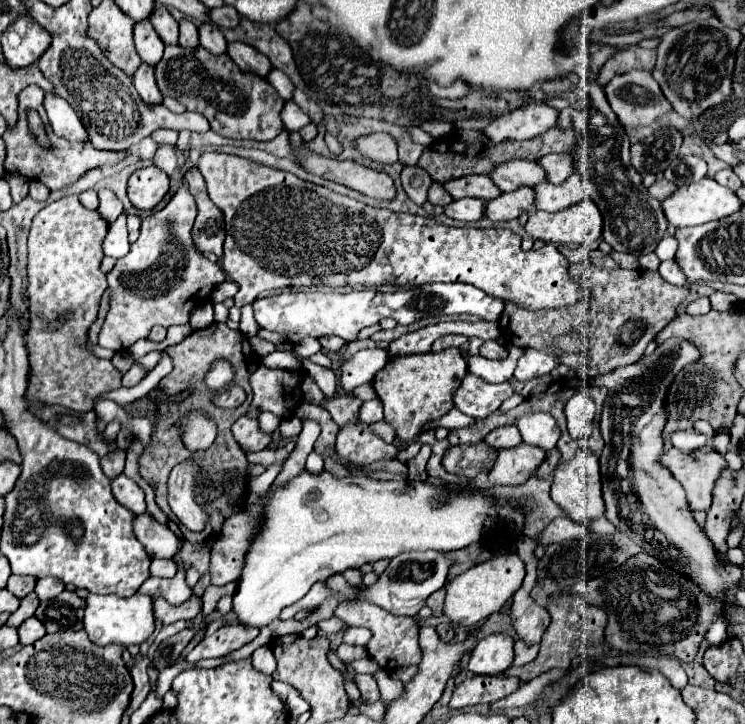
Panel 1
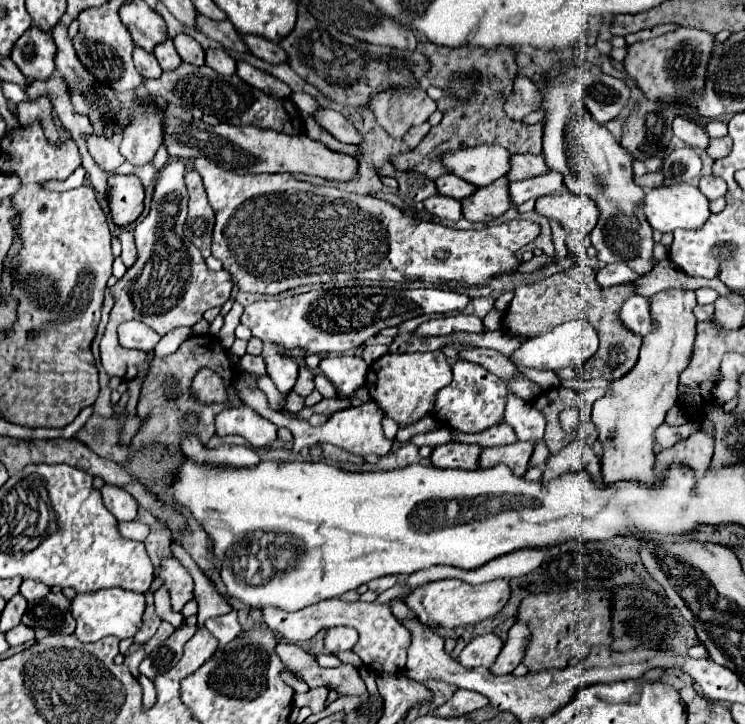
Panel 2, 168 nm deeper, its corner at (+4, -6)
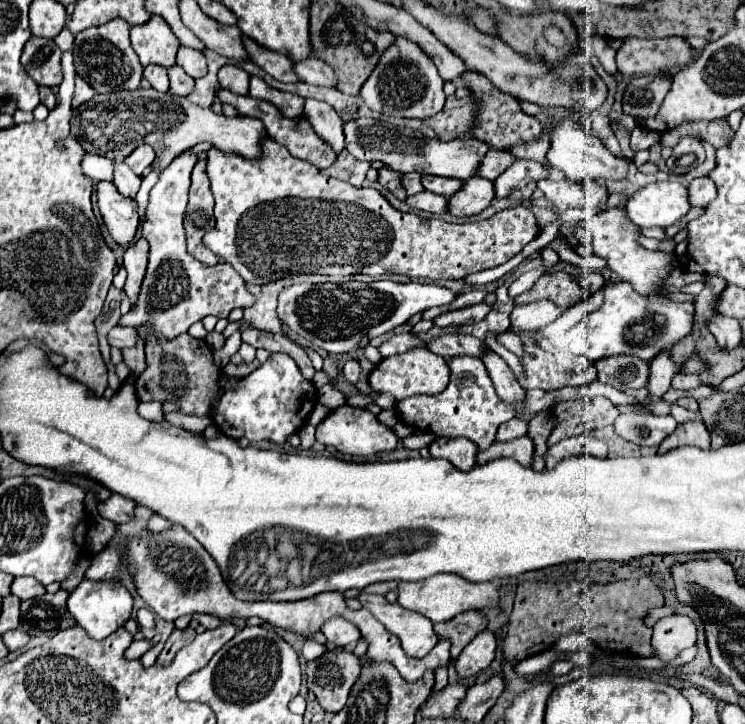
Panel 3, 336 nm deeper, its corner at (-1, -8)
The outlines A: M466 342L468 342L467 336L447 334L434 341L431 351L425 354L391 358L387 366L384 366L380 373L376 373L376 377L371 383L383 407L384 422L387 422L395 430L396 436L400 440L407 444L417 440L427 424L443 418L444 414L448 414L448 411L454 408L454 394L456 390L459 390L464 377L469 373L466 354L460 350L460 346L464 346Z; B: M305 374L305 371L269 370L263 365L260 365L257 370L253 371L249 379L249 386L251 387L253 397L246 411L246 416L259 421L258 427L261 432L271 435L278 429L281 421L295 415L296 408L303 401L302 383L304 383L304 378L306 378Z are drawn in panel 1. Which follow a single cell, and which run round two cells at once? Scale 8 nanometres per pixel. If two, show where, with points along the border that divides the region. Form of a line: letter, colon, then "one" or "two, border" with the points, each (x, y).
A: two, border (459, 348), (452, 347), (440, 351), (431, 350)
B: two, border (256, 418), (263, 411), (271, 411), (282, 420)

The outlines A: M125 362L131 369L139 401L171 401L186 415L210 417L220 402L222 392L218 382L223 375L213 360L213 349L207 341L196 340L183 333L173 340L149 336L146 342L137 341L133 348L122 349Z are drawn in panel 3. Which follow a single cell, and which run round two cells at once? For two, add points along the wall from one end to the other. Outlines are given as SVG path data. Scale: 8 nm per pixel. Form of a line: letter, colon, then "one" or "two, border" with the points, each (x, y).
A: two, border (145, 342), (143, 344), (145, 354), (144, 370), (134, 378)

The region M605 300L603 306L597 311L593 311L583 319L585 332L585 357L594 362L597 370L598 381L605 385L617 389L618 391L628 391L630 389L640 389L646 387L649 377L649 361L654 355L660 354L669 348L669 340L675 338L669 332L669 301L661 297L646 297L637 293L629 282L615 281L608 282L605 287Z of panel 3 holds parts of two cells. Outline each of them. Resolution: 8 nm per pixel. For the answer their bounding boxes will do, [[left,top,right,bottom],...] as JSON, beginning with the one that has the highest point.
[[583,282,675,362],[594,354,649,391]]

